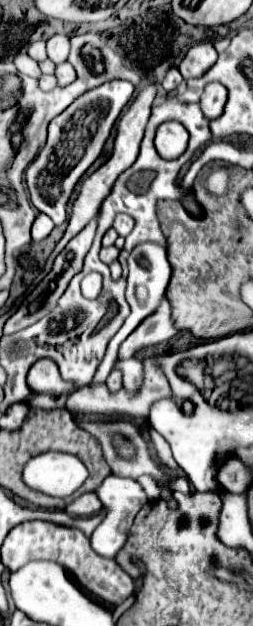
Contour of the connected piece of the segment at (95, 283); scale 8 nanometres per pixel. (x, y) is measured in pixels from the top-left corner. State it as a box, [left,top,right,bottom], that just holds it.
[81,272,101,298]

